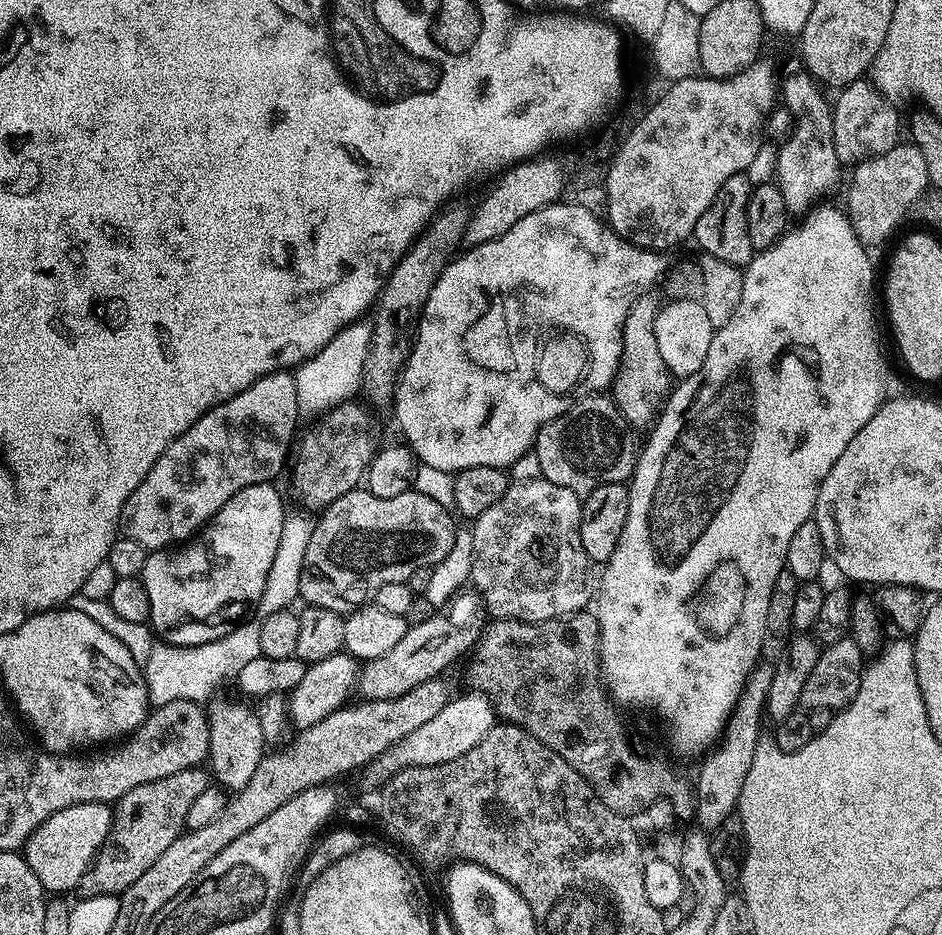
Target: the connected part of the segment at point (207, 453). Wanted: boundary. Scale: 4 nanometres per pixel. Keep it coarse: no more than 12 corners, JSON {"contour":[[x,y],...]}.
{"contour":[[296,377],[215,404],[120,515],[180,546],[246,486],[277,479],[302,419]]}

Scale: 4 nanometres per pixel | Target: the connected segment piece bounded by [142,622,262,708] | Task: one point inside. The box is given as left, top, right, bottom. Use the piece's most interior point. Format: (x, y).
(213, 663)

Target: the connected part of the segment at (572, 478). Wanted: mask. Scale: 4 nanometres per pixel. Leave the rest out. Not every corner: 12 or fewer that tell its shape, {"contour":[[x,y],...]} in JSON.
{"contour":[[611,395],[584,396],[536,435],[541,477],[587,494],[638,459]]}

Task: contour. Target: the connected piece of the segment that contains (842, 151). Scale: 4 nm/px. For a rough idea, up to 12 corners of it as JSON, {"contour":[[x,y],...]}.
{"contour":[[871,79],[839,89],[832,105],[841,165],[886,154],[902,116]]}

